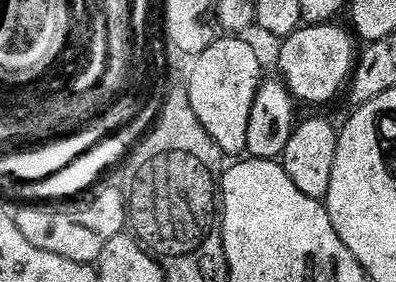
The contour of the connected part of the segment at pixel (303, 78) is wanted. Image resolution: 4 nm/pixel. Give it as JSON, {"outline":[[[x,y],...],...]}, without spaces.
{"outline":[[[338,22],[324,24],[306,24],[299,26],[296,31],[281,41],[282,49],[278,52],[278,68],[281,79],[290,90],[295,101],[306,104],[326,104],[338,96],[338,91],[347,87],[352,73],[356,67],[356,52],[354,56],[354,44],[350,41],[351,33],[338,25]]]}

